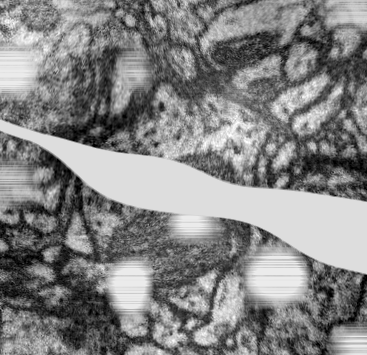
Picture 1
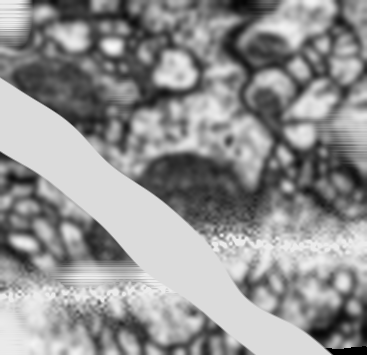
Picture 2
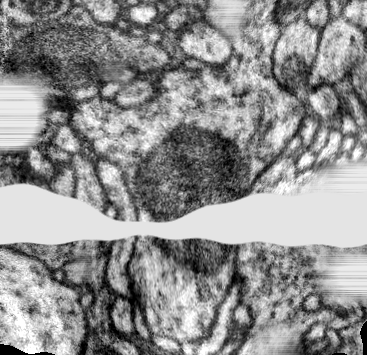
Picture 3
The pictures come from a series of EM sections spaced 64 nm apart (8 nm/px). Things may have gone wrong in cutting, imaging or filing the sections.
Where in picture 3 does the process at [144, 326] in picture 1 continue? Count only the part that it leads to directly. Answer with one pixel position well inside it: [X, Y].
[121, 316]

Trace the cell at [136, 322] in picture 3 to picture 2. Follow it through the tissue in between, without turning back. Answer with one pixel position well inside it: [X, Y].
[151, 350]

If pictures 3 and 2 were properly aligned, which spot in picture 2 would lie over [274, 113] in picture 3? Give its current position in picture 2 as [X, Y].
[244, 133]

